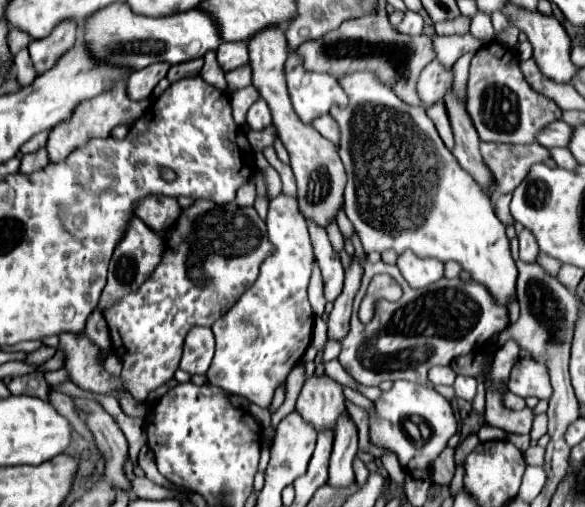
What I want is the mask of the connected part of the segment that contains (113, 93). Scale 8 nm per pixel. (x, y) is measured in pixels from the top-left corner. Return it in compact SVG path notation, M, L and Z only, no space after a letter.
M117 82L113 88L109 88L109 92L103 92L91 100L83 100L67 120L59 122L59 126L53 128L47 140L51 162L65 160L77 146L83 146L91 138L107 138L117 124L135 124L135 120L147 110L147 106L149 106L149 100L135 102L127 98L125 82Z

